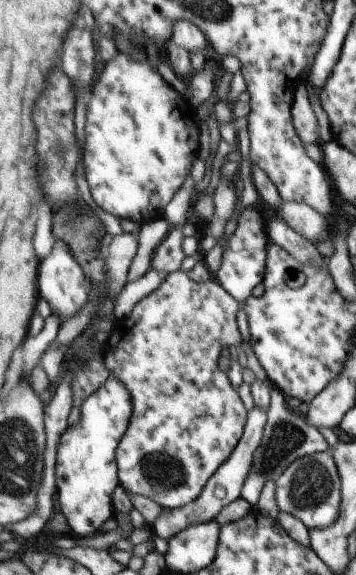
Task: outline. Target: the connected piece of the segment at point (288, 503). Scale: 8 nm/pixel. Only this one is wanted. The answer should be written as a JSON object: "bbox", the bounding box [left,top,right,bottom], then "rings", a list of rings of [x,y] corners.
{"bbox":[276,449,340,530],"rings":[[[329,449],[326,452],[318,452],[294,460],[276,480],[276,502],[280,512],[288,512],[296,516],[308,530],[328,528],[339,516],[340,490],[338,470]]]}

